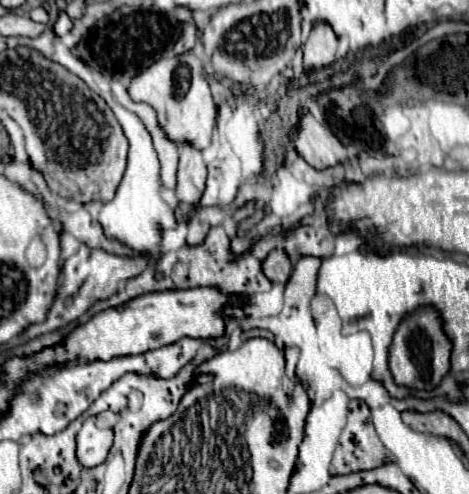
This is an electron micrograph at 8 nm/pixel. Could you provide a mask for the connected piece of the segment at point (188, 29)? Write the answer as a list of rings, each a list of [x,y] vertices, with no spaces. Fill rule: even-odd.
[[[181,21],[181,37],[175,41],[175,53],[181,53],[181,51],[185,51],[187,47],[193,47],[197,41],[199,41],[199,37],[197,37],[197,23],[185,23],[185,21]]]

